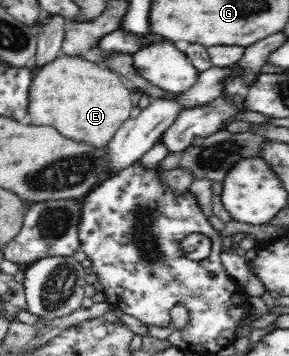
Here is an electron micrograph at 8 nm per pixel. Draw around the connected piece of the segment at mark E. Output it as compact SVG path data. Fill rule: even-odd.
M60 55L36 72L29 87L27 113L30 123L36 127L53 127L66 139L102 149L107 147L122 123L136 113L130 97L133 90L108 66L82 60L78 56Z

